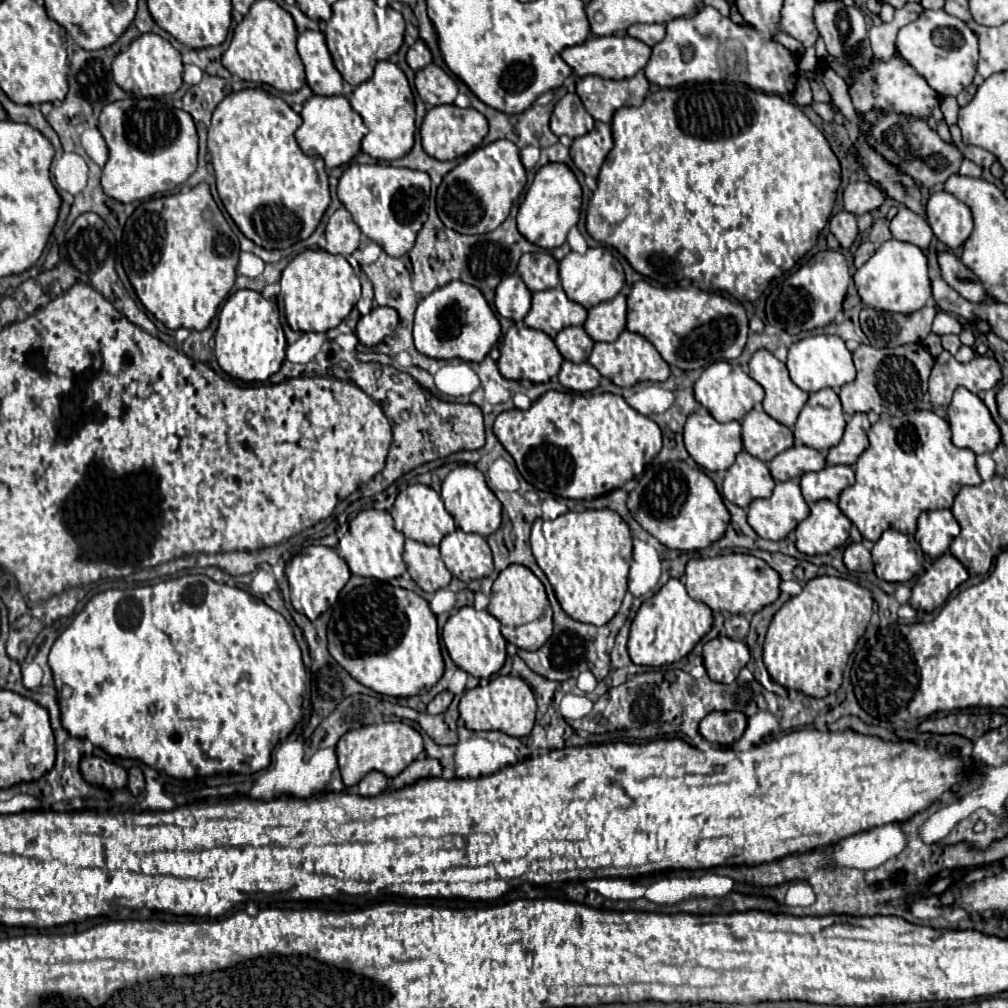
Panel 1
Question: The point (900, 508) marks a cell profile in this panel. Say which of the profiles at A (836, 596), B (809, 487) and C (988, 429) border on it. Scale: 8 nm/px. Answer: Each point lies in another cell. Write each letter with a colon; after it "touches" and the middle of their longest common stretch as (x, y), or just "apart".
A: apart
B: touches (848, 485)
C: touches (954, 443)

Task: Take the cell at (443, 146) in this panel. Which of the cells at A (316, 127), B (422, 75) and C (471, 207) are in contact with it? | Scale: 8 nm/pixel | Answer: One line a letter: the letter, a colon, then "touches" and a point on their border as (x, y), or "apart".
A: apart
B: touches (441, 104)
C: touches (470, 153)

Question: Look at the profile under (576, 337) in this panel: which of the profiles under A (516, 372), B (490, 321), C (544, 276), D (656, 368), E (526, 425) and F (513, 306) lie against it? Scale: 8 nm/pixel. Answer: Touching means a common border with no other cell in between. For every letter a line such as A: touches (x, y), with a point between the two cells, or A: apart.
A: touches (558, 349)
B: apart
C: apart
D: touches (591, 351)
E: apart
F: apart

